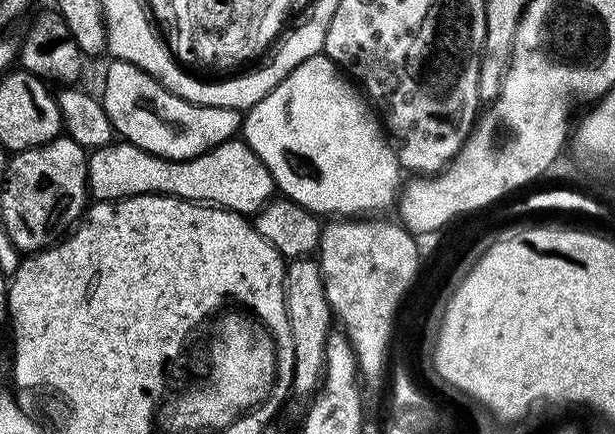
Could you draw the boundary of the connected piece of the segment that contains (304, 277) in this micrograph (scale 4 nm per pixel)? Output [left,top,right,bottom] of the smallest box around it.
[283,259,333,398]

